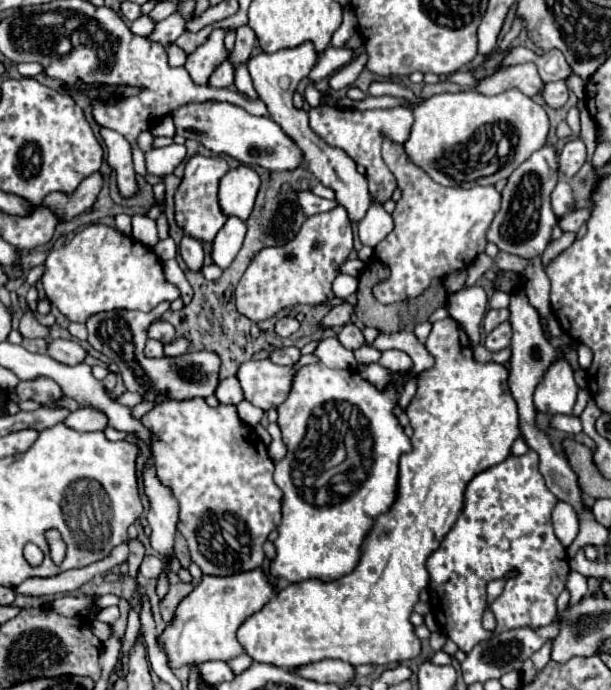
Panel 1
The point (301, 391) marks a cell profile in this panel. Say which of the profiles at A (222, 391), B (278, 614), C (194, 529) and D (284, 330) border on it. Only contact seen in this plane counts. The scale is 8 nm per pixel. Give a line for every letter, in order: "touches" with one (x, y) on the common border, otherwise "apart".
A: apart
B: touches (367, 532)
C: touches (281, 494)
D: apart

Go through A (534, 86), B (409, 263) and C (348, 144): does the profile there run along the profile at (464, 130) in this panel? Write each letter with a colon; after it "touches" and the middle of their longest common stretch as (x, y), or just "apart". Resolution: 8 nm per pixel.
A: touches (503, 92)
B: touches (435, 180)
C: touches (411, 126)

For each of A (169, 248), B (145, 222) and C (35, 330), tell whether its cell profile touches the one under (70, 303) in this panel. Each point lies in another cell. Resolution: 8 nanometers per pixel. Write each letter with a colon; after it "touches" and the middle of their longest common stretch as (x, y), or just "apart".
A: touches (156, 255)
B: touches (141, 242)
C: apart

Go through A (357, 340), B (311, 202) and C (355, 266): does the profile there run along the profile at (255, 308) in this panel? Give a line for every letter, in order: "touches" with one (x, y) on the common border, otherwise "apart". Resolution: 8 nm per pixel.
A: apart
B: touches (323, 212)
C: touches (342, 264)

